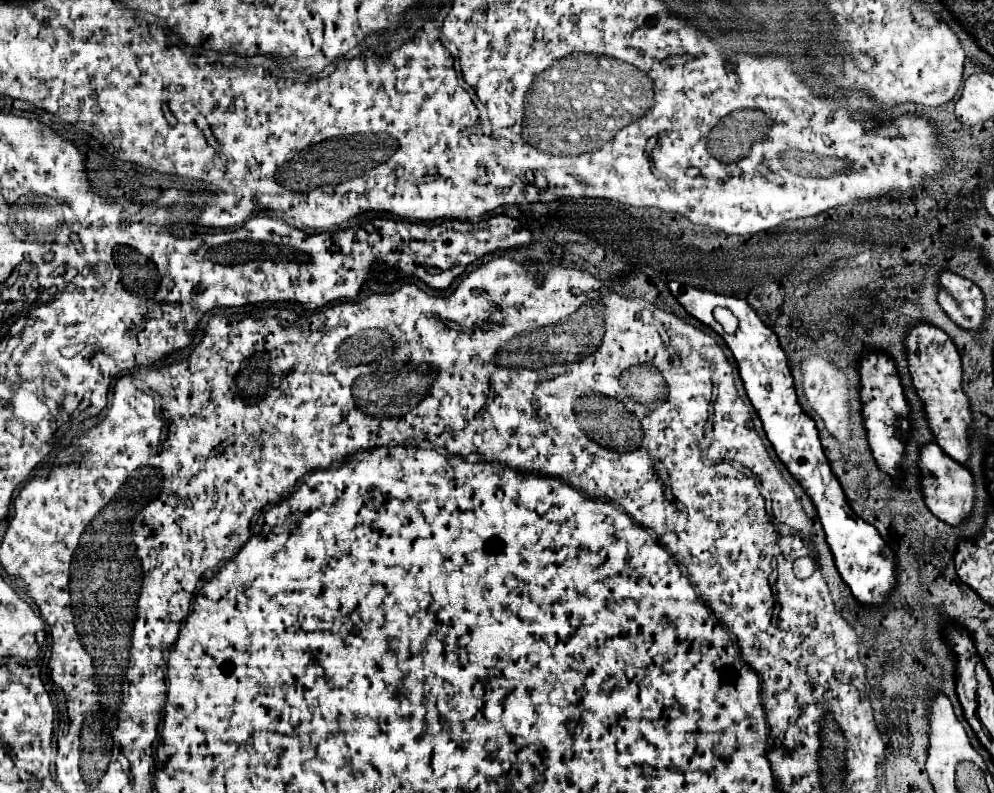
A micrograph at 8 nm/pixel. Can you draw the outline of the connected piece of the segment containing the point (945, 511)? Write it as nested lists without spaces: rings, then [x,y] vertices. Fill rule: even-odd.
[[[934,443],[922,447],[918,465],[922,469],[922,495],[924,495],[924,501],[926,501],[928,509],[938,519],[942,519],[944,523],[948,523],[952,527],[960,527],[962,523],[966,523],[966,519],[972,515],[974,505],[976,505],[974,503],[976,489],[974,489],[972,473],[966,467],[960,467],[960,463],[956,463],[952,457],[948,457]]]

